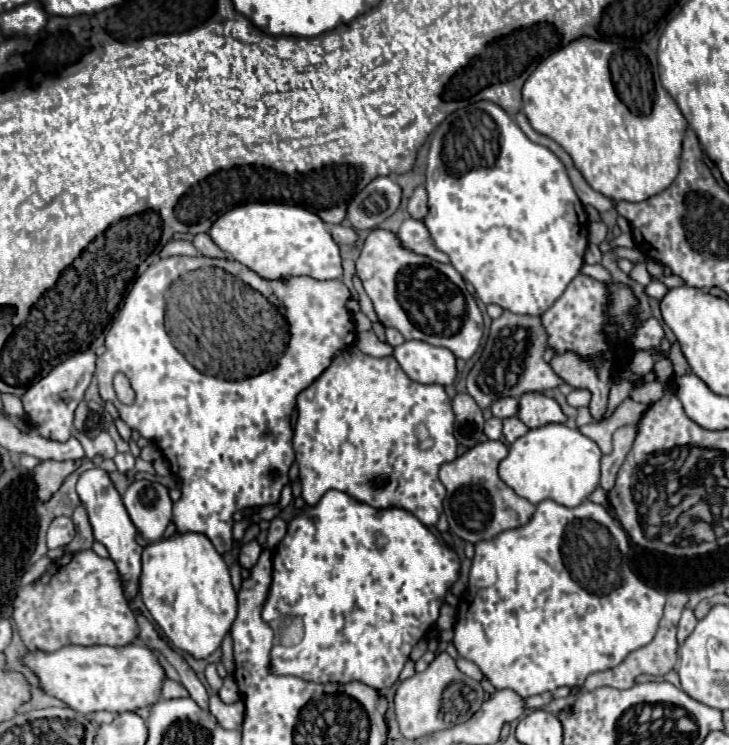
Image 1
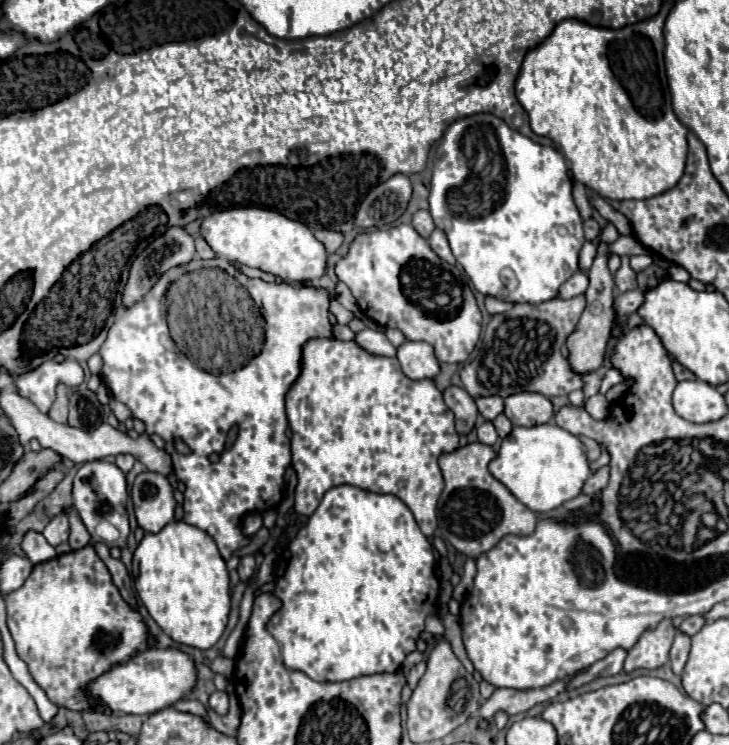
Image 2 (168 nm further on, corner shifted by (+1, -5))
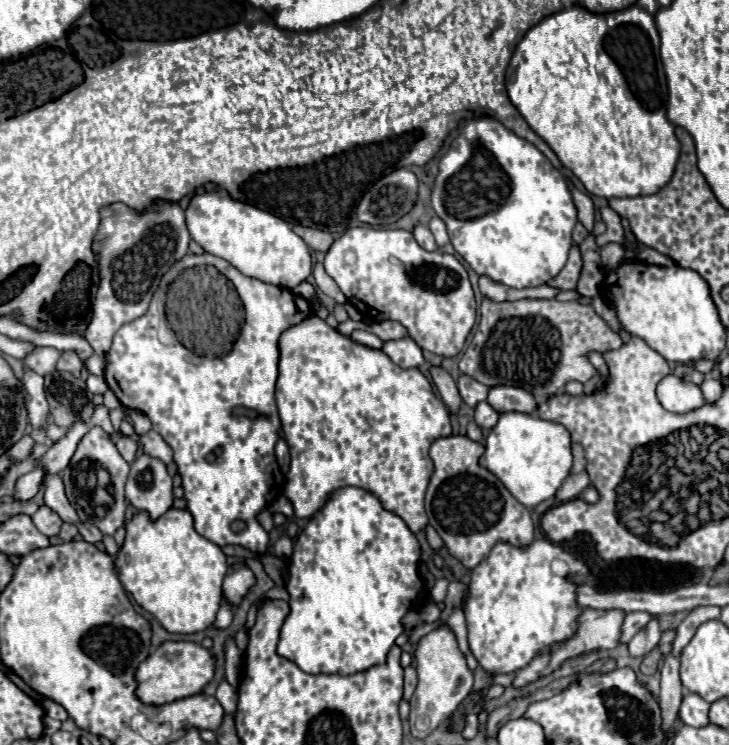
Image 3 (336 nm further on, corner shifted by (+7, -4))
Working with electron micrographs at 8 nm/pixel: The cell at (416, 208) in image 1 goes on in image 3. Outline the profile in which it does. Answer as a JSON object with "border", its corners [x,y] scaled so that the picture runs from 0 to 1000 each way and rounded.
{"border":[[[573,299],[573,302],[565,307],[565,315],[568,315],[568,321],[571,321],[584,337],[598,337],[598,334],[601,334],[598,326],[595,326],[595,318],[593,318],[593,313],[590,313],[590,307],[587,307],[584,302]]]}

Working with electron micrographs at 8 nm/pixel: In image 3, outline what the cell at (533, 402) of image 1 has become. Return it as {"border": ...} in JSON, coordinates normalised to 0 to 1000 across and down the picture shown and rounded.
{"border":[[[675,519],[667,536],[683,554],[733,554],[738,549],[738,541],[730,528],[713,522],[713,519]]]}

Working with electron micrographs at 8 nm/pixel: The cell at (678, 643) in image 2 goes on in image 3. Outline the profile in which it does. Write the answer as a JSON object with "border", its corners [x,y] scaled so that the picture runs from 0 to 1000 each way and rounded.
{"border":[[[922,877],[911,882],[908,895],[908,917],[905,917],[905,949],[911,954],[911,979],[919,979],[930,965],[930,952],[936,941],[936,917],[933,917],[933,885]]]}

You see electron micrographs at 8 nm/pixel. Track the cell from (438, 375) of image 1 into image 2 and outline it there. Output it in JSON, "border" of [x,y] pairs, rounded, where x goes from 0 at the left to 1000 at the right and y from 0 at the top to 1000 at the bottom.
{"border":[[[554,459],[546,467],[546,486],[551,491],[551,499],[565,510],[595,507],[604,499],[601,481],[584,459]]]}

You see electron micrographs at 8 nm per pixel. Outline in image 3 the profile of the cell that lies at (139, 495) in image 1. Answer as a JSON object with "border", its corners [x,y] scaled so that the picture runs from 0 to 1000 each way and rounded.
{"border":[[[192,611],[181,624],[178,624],[178,638],[173,646],[173,667],[178,678],[184,678],[189,686],[203,689],[209,699],[214,699],[219,691],[225,691],[236,681],[236,640],[228,632],[228,624],[219,621],[219,616],[209,616],[206,611]]]}

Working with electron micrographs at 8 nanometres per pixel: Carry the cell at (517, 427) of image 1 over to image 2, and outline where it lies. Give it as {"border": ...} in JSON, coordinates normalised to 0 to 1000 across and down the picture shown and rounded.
{"border":[[[683,556],[683,558],[675,564],[675,569],[678,569],[678,574],[680,574],[680,580],[683,580],[686,588],[694,588],[694,585],[700,583],[700,577],[702,577],[702,566],[700,566],[691,556]]]}

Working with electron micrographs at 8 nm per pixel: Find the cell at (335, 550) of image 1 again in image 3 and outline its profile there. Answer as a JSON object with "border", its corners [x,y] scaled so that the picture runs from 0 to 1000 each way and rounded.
{"border":[[[469,654],[453,662],[444,681],[428,691],[409,718],[395,753],[392,793],[398,799],[398,823],[384,844],[381,879],[425,906],[483,906],[527,890],[540,860],[554,850],[554,826],[582,791],[573,753],[573,723],[543,689],[524,681],[516,664],[494,654]]]}

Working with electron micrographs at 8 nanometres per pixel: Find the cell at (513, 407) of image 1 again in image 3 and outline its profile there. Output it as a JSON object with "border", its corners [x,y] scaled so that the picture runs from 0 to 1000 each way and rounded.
{"border":[[[634,503],[628,509],[628,522],[631,522],[631,530],[634,530],[634,538],[642,544],[642,546],[653,546],[656,541],[667,538],[669,533],[669,519],[664,519],[661,514],[653,514],[650,509],[642,509],[639,503]]]}

